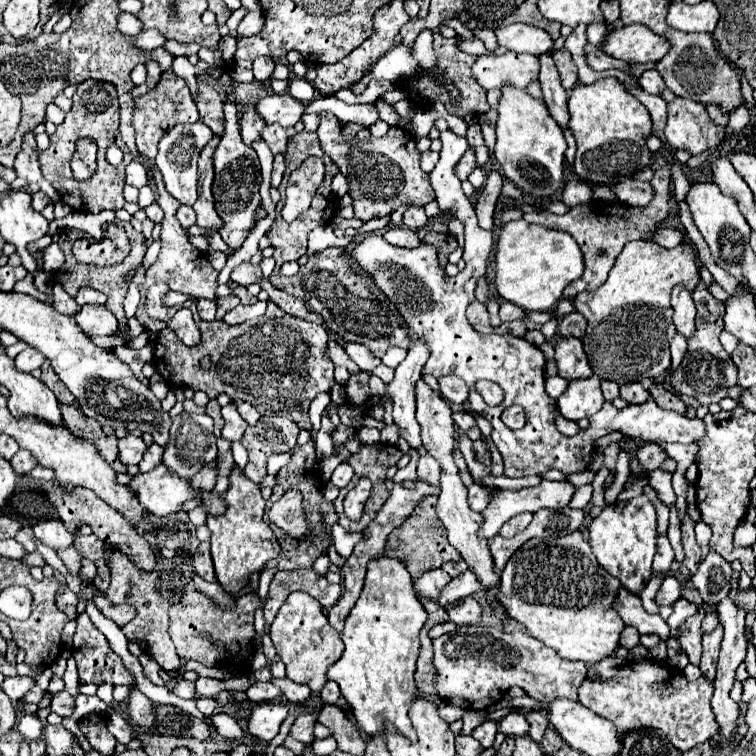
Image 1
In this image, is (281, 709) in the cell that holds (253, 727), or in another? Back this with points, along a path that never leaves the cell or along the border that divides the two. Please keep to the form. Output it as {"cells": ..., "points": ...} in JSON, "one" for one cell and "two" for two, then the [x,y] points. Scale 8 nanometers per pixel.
{"cells":"one","points":[[268,725]]}

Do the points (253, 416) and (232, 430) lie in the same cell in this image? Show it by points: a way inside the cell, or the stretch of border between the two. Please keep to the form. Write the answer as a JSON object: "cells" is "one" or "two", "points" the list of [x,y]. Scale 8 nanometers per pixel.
{"cells":"two","points":[[236,403],[237,411],[249,425]]}

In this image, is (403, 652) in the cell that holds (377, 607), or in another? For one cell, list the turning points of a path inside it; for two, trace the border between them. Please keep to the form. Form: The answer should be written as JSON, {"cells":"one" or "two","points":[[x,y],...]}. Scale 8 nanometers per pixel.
{"cells":"one","points":[[389,628]]}

